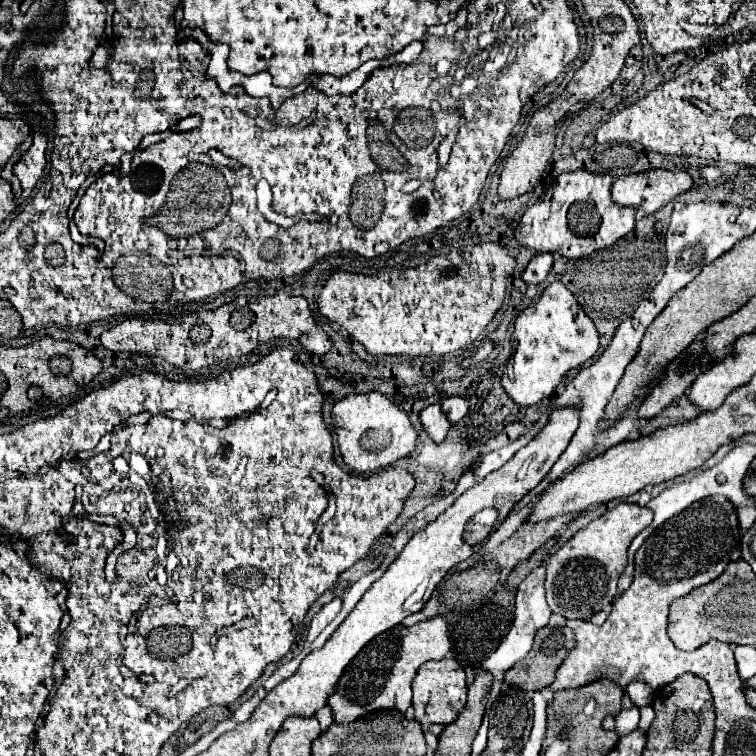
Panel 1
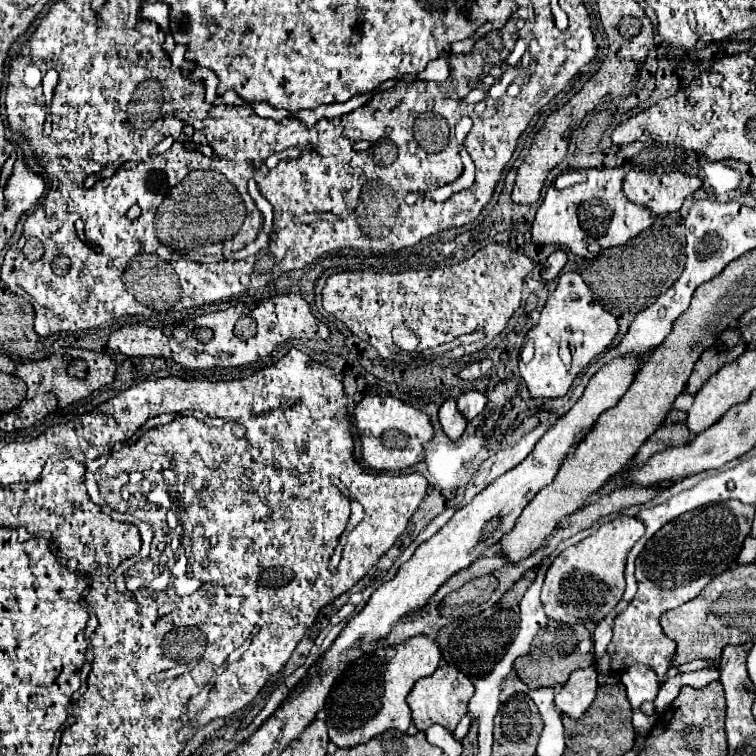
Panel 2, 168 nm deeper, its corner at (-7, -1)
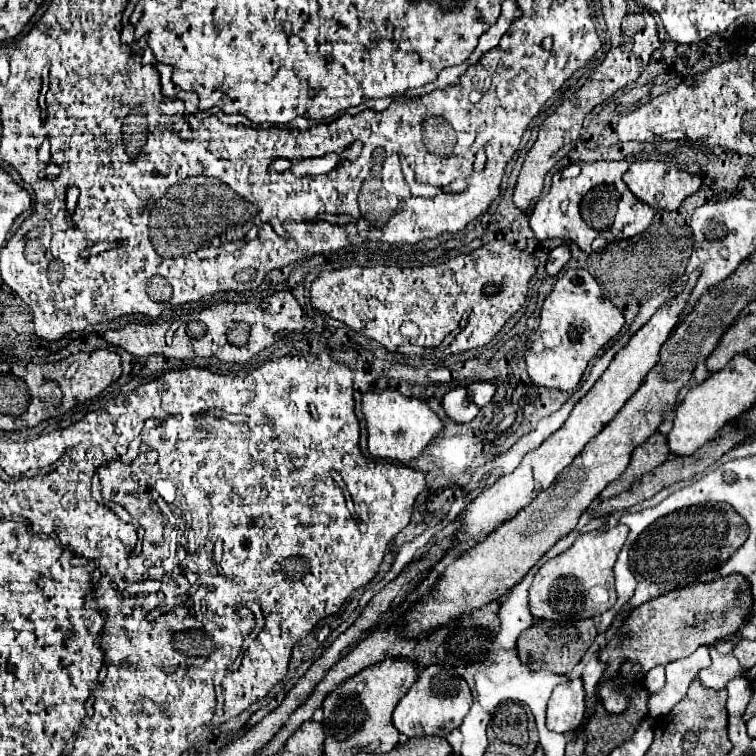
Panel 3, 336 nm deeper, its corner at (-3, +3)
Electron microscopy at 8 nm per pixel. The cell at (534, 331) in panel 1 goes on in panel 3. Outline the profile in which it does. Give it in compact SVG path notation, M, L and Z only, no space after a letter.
M568 269L556 281L552 293L542 305L540 327L531 333L527 341L531 344L540 339L546 345L544 351L525 355L526 369L536 385L560 391L574 389L596 353L620 333L626 321L624 313L612 305L612 301L602 297L600 291L600 285L596 285L596 279L586 269Z

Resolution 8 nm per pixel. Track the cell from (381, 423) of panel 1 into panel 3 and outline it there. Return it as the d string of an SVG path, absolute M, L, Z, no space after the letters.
M396 389L366 393L362 397L362 411L368 427L368 451L376 459L398 459L400 463L408 463L410 459L418 457L424 447L444 429L442 419L428 407L426 401L406 397Z

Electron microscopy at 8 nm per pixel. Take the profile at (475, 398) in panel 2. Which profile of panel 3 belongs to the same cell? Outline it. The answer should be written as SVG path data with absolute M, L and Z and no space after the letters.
M476 381L476 383L470 383L466 389L468 389L468 397L472 397L472 401L478 407L484 407L484 405L488 405L492 401L492 397L496 393L496 383Z

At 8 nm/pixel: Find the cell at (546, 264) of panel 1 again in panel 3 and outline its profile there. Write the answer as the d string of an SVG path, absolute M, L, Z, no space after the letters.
M568 245L556 247L556 249L550 253L550 259L548 259L548 263L546 263L548 275L558 275L568 261L570 261L570 249L568 249Z

